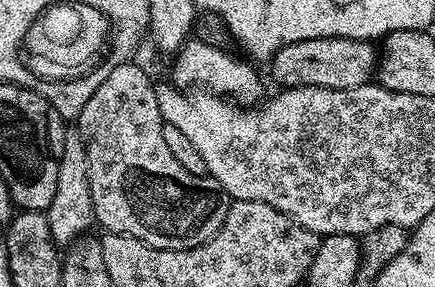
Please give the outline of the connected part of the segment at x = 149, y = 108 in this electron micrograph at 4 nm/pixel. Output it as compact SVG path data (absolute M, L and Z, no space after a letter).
M131 60L124 64L119 64L117 68L112 68L111 74L104 79L104 84L100 84L100 88L96 88L96 92L92 92L88 104L84 104L84 108L78 113L76 119L76 129L79 136L84 140L84 148L88 154L88 180L92 184L94 221L99 227L103 226L101 228L103 231L112 234L127 234L156 248L164 248L165 250L196 248L200 244L207 242L212 236L216 236L216 232L222 227L224 220L228 216L228 208L232 199L230 195L224 192L224 188L216 179L188 172L188 168L184 168L184 164L180 164L180 160L176 160L176 156L172 156L172 152L168 149L168 144L164 140L166 123L162 121L156 82L153 82L136 63L137 61Z

